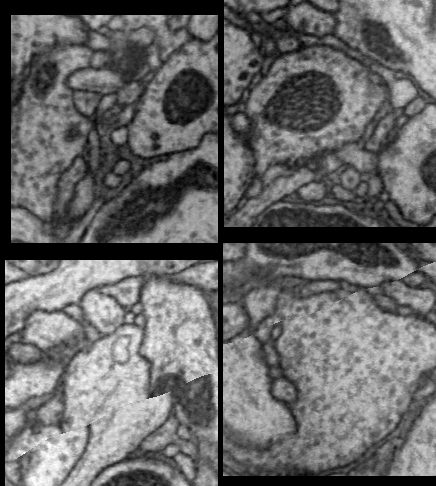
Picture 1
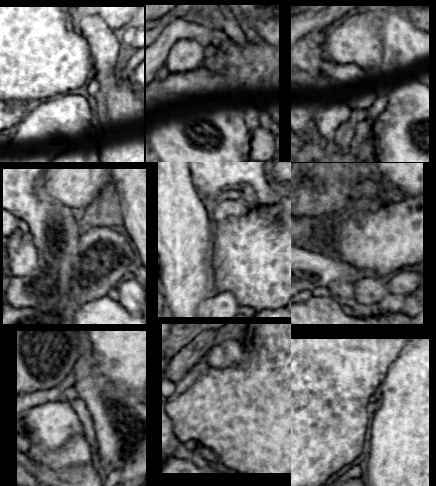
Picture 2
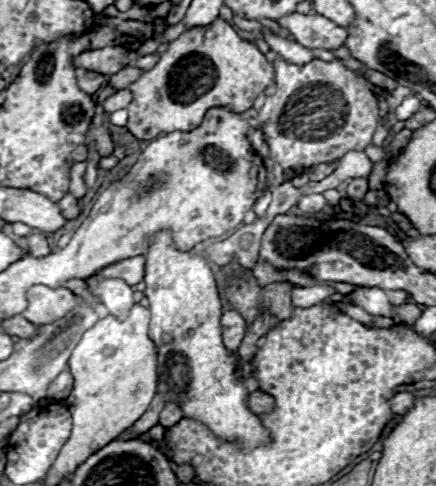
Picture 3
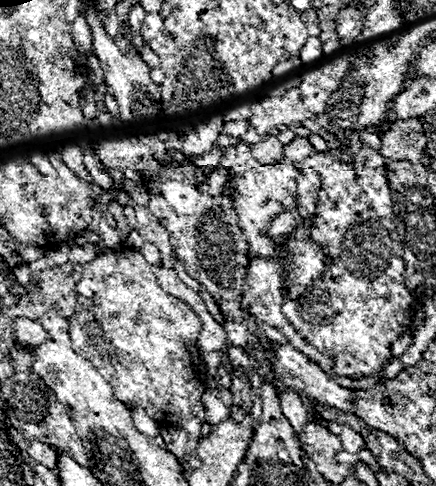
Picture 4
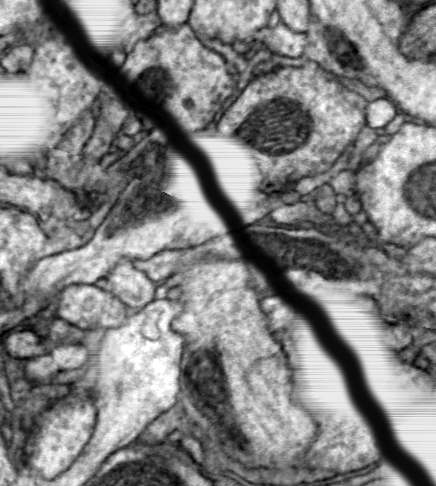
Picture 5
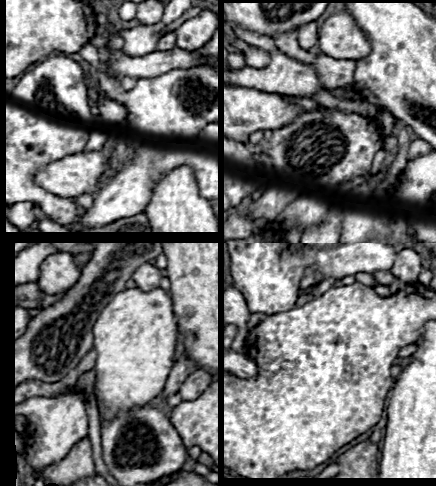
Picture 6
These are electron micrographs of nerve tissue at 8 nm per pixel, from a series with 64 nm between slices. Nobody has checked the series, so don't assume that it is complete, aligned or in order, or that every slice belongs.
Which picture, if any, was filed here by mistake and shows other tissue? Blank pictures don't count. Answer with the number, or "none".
4

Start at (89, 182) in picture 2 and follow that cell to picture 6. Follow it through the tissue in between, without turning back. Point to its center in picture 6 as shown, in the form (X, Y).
(75, 175)

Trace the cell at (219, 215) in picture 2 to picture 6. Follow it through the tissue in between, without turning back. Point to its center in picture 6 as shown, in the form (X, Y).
(236, 227)

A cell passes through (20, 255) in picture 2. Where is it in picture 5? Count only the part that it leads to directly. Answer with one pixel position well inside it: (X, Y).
(88, 306)

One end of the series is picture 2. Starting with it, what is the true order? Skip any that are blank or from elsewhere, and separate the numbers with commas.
2, 6, 3, 1, 5

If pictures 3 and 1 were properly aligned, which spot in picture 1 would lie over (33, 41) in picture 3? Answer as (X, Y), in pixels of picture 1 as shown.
(32, 60)

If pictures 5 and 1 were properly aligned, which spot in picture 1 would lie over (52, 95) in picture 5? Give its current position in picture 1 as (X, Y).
(43, 136)

